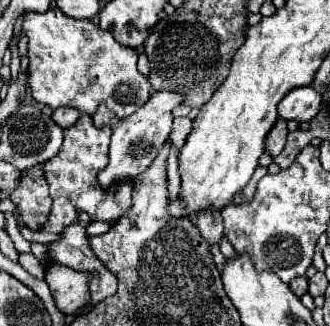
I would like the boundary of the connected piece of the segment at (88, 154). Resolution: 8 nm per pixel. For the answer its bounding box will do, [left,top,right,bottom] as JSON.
[43,115,133,233]

